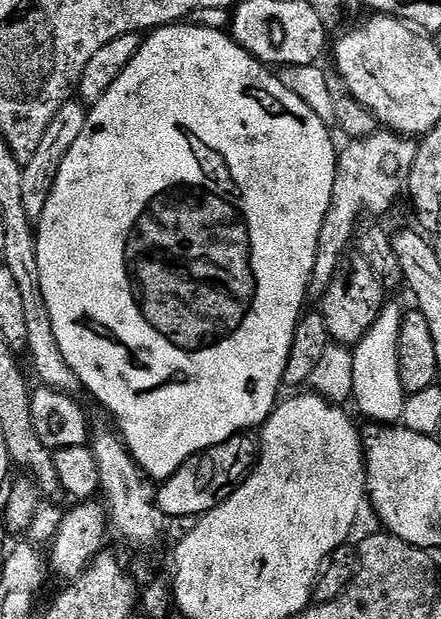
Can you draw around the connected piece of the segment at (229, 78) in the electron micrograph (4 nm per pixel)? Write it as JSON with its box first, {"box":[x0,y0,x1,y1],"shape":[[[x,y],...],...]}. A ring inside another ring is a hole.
{"box":[35,21,337,481],"shape":[[[180,21],[168,23],[166,27],[156,27],[144,38],[142,47],[137,49],[135,59],[129,61],[129,65],[121,73],[121,77],[117,77],[117,81],[113,81],[113,85],[109,85],[109,93],[105,93],[105,97],[101,97],[101,101],[97,101],[88,110],[85,129],[81,129],[81,137],[77,137],[77,141],[73,141],[73,149],[69,149],[69,153],[65,153],[65,161],[61,161],[61,169],[55,178],[53,193],[49,197],[49,201],[45,201],[43,215],[37,220],[35,248],[37,249],[41,293],[45,297],[45,305],[49,305],[49,321],[53,321],[53,337],[57,337],[61,357],[65,357],[69,369],[73,369],[73,373],[79,378],[80,388],[84,392],[87,390],[119,422],[118,434],[127,450],[131,452],[132,459],[148,480],[162,481],[173,477],[173,473],[177,473],[179,466],[189,457],[199,455],[211,447],[229,441],[227,427],[233,423],[233,419],[241,407],[249,409],[251,428],[259,429],[264,424],[259,419],[259,415],[263,415],[267,419],[271,416],[272,411],[267,407],[267,399],[272,399],[276,404],[280,402],[281,380],[287,364],[287,352],[293,345],[295,330],[305,311],[303,302],[309,299],[311,274],[313,273],[313,265],[317,261],[317,241],[321,237],[321,225],[325,221],[325,213],[329,209],[333,197],[337,146],[335,147],[334,141],[331,140],[331,133],[333,133],[332,128],[325,121],[321,121],[321,117],[301,97],[290,92],[270,66],[254,59],[240,43],[231,38],[226,30],[218,31],[215,27],[194,27],[191,21]]]}

